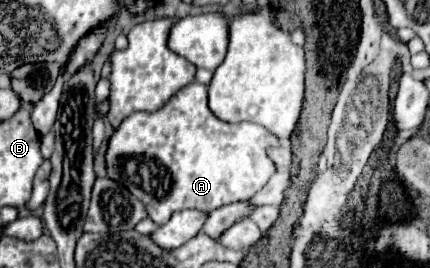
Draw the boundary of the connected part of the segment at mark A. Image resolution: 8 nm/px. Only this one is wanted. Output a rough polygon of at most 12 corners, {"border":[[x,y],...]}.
{"border":[[206,86],[134,112],[110,180],[156,224],[250,200],[276,172],[264,126]]}

